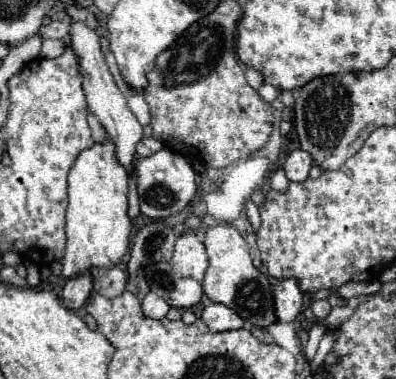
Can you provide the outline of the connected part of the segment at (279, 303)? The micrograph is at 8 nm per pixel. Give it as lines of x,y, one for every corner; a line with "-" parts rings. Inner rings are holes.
283,279
273,289
275,297
275,317
277,323
293,321
303,305
303,293
299,291
295,279

